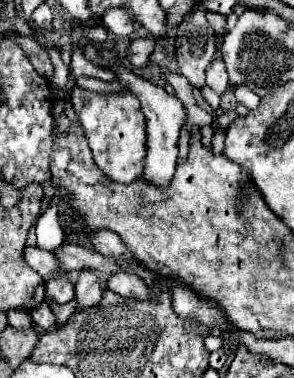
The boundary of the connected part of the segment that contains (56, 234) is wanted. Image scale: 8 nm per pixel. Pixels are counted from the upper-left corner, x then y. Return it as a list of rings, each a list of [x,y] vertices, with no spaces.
[[[55,195],[52,200],[51,206],[35,224],[37,247],[47,251],[55,251],[65,243],[65,231],[58,215],[58,203],[63,201],[63,197]]]

